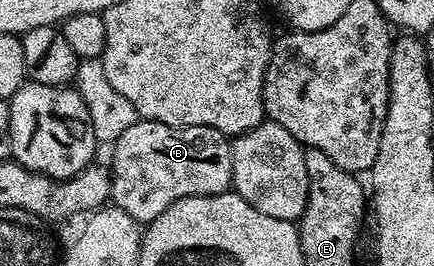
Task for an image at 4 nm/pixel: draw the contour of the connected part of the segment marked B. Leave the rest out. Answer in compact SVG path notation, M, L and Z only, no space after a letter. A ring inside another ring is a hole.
M140 119L112 143L110 201L134 221L149 223L185 197L227 192L232 185L231 138L212 127L175 127Z

